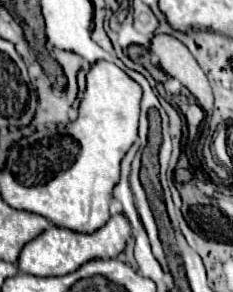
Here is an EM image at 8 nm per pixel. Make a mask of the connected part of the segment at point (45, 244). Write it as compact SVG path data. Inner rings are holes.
M112 216L102 228L98 228L92 234L80 234L74 230L66 230L50 224L40 236L30 240L22 248L18 270L32 276L64 276L78 270L88 260L118 256L124 250L128 238L130 238L130 222L124 216Z

